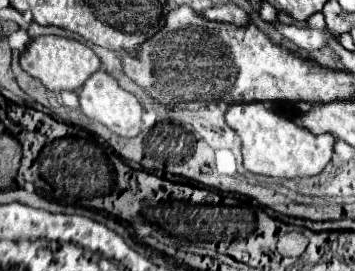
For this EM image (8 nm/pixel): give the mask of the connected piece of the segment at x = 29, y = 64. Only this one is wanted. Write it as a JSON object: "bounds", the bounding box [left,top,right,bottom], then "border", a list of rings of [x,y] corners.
{"bounds":[20,36,102,92],"border":[[[38,36],[38,38],[32,38],[32,42],[24,50],[24,54],[20,56],[20,66],[32,78],[38,78],[48,90],[62,92],[62,90],[82,88],[82,84],[88,80],[88,76],[92,76],[94,72],[100,70],[102,62],[92,52],[90,46],[86,46],[78,40],[68,40],[68,38],[58,38],[58,36]]]}

